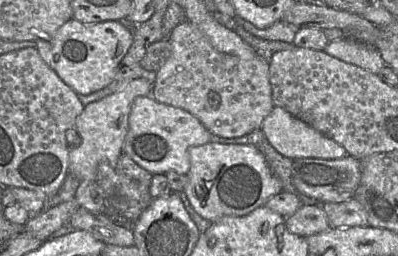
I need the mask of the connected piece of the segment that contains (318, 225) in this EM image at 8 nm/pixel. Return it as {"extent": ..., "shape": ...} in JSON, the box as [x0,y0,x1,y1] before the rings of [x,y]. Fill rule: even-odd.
{"extent":[286,204,331,237],"shape":[[[302,204],[294,214],[286,217],[286,226],[291,233],[302,237],[320,233],[331,227],[319,204]]]}

